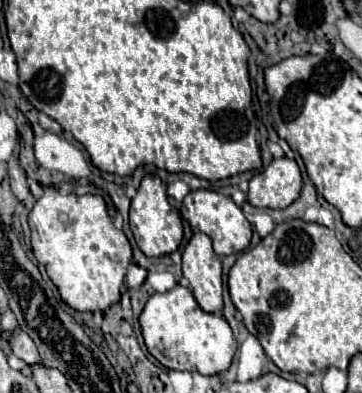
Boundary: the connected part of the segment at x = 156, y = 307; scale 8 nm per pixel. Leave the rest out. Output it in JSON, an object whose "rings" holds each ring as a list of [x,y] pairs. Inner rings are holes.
{"rings":[[[176,284],[170,292],[156,292],[154,296],[150,296],[140,314],[140,328],[148,352],[164,368],[170,370],[186,370],[214,376],[230,368],[234,352],[238,348],[232,328],[224,320],[224,316],[204,312],[194,300],[194,294],[180,284]]]}

